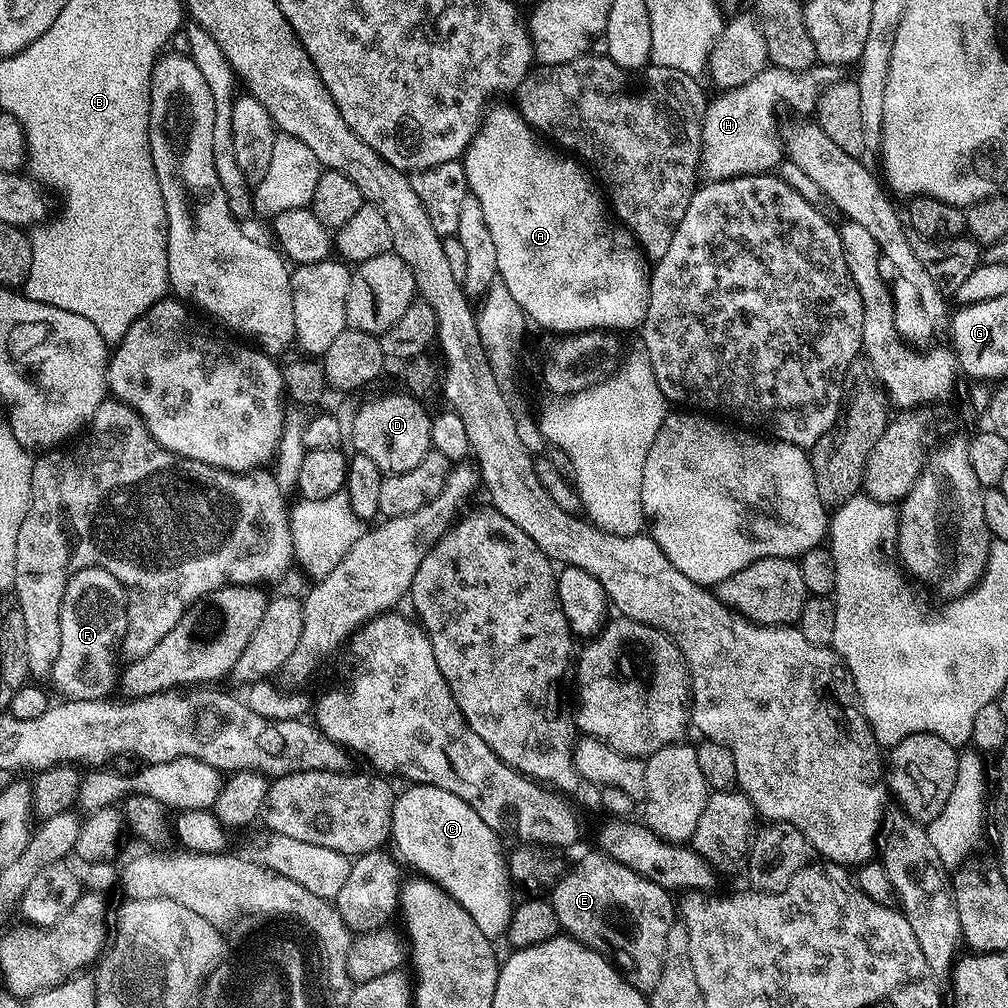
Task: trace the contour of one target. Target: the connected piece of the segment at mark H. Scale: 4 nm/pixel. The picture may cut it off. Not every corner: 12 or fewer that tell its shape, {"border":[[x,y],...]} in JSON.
{"border":[[767,66],[707,101],[705,181],[763,176],[782,160],[776,102],[815,113],[832,66]]}

